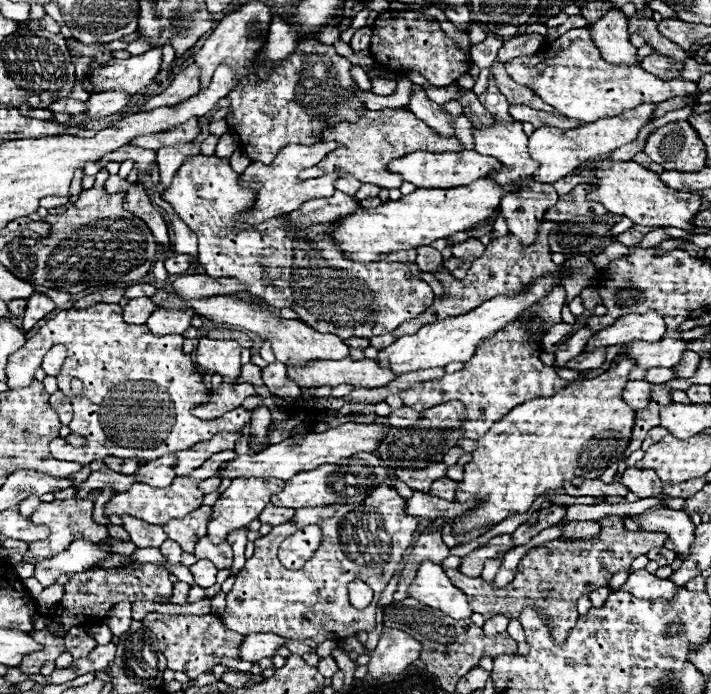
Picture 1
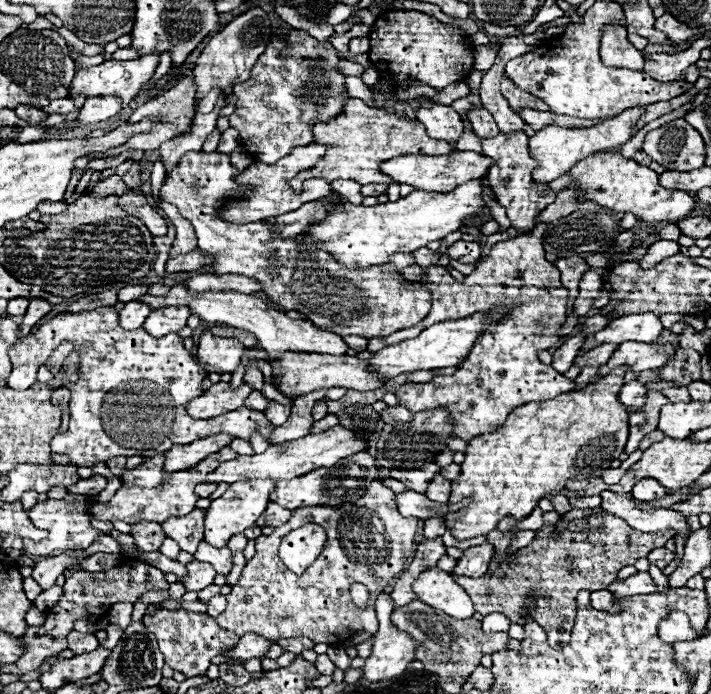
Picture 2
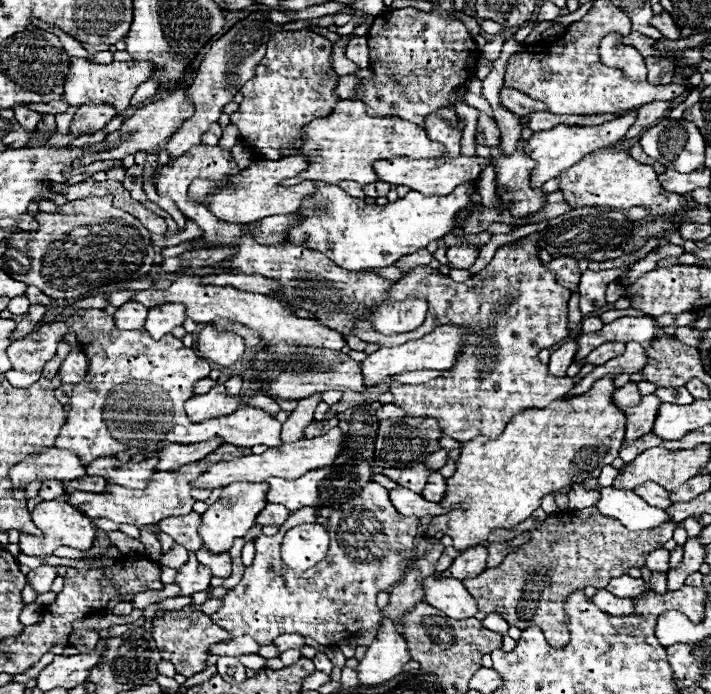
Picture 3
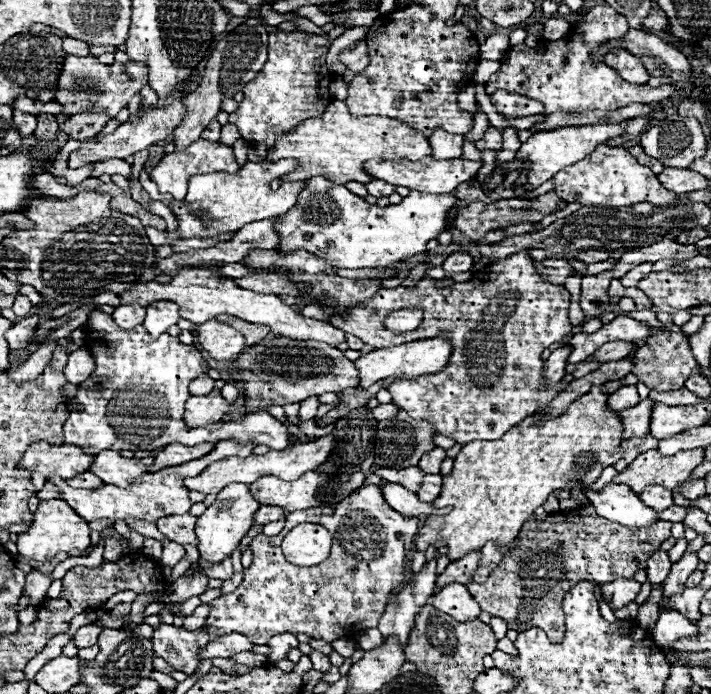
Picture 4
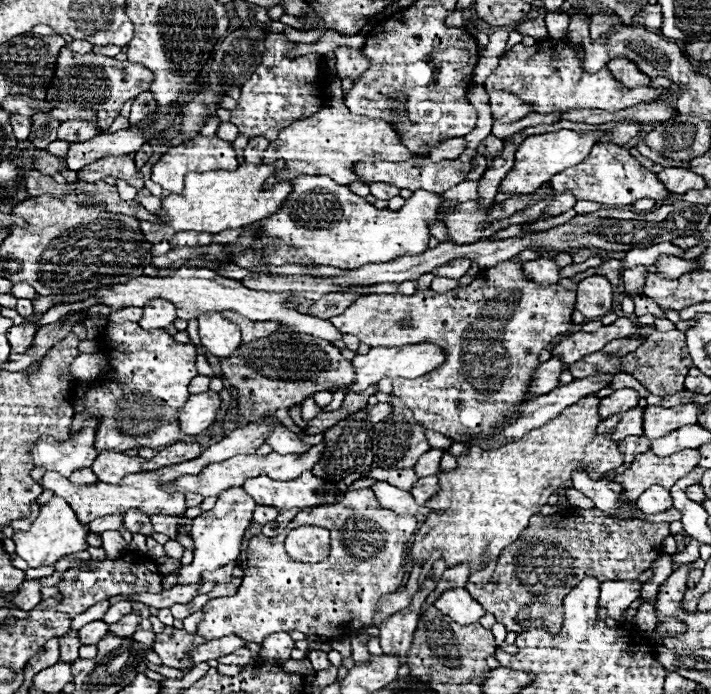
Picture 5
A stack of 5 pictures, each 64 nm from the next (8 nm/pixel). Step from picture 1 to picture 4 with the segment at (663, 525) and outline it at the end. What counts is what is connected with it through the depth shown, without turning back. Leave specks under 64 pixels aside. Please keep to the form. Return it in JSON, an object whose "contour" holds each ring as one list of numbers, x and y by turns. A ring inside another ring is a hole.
{"contour":[[580,480,576,484,582,486,584,494,590,498,592,506,602,518,608,518,612,522,618,522,630,528,640,528,640,526,648,526,656,522,658,512,644,508,642,500,624,484,610,482,598,492,588,490,586,484,582,484]]}

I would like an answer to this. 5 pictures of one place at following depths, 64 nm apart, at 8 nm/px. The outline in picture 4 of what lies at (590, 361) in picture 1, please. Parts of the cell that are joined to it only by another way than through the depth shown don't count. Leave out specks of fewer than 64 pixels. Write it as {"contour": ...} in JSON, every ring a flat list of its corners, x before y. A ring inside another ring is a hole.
{"contour":[[614,340,614,342,604,344,604,348,596,350,594,356,596,356,596,360,600,360,600,362,608,362,608,360,610,360,610,362,612,362,612,360,622,360,622,358,626,358,626,356,632,352,632,348,634,348,634,342]]}

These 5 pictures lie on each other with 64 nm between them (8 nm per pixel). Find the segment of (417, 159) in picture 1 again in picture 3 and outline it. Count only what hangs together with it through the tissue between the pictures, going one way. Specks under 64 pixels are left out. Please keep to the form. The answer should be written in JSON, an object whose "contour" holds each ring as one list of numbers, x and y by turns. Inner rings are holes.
{"contour":[[458,156,458,158,428,158,428,160,412,160,412,158,396,158,396,160,376,160,374,172,378,174,380,180,390,182,394,186,408,186,410,190,422,192,426,196,446,196,450,194,456,186,464,182,472,182,480,176,480,172,488,166,490,162,486,158,468,158,468,156]]}

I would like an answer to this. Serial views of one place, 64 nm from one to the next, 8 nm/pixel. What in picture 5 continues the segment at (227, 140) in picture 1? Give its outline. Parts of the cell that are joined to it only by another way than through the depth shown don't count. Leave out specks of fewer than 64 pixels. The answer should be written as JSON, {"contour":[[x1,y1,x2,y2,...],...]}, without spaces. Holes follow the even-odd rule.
{"contour":[[222,122,220,126,218,126,218,138,222,138,222,140,228,140,228,142,234,142,236,140,236,136,238,136,238,128,232,124,232,122]]}

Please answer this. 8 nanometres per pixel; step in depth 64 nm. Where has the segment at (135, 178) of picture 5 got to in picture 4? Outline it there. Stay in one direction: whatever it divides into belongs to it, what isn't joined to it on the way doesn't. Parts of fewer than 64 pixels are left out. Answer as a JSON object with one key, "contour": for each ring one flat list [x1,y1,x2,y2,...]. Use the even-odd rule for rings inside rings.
{"contour":[[107,159,94,164,94,170,90,174,90,178,100,178,102,174,120,174,124,178,130,180,130,164,123,159]]}

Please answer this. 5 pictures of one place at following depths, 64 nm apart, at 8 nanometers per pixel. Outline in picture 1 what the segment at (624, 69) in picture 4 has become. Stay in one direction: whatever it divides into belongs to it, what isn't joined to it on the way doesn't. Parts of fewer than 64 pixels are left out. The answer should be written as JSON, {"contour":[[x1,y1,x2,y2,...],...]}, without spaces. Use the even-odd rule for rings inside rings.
{"contour":[[610,10,592,26,592,36,602,52,602,58,610,64,638,66,638,48,630,44,628,20,620,10]]}

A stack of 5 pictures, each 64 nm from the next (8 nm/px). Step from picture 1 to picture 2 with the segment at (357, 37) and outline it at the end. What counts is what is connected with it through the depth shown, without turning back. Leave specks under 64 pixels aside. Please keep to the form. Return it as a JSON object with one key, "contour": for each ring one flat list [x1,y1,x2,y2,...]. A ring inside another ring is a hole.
{"contour":[[352,38,352,40,350,40,350,44,348,44,348,48,350,48,352,56,366,54,366,52,368,52,368,48,370,48,370,42,368,42,368,38]]}

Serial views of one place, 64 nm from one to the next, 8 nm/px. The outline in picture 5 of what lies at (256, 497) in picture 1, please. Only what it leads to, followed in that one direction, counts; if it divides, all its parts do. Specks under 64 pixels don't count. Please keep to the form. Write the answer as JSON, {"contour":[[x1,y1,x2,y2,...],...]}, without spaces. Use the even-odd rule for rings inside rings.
{"contour":[[228,488,218,496,216,506,210,512,200,514,192,520,190,538,194,540,194,560,188,566,182,566,178,572,178,584,196,584,200,582,200,574,206,570,216,570,240,556,240,544,246,528,252,522,252,508,258,504,242,490]]}

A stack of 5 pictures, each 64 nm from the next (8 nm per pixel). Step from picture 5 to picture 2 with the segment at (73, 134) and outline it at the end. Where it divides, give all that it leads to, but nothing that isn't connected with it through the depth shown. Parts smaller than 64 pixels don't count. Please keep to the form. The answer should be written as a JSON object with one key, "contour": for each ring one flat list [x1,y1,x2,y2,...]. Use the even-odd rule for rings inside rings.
{"contour":[[110,96,110,98,88,98,82,106,82,110,78,112,74,128,96,126,96,124,116,116,120,110,122,110,122,104,114,96]]}

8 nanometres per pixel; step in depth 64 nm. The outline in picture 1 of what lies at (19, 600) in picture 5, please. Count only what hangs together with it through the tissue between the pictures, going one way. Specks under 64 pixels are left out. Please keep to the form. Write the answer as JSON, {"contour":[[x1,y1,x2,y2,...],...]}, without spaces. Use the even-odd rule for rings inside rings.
{"contour":[[78,540,76,544,68,546,68,550,42,560,36,564,34,578,46,588,56,582,58,576,68,574,68,572,84,572,96,566,100,560,110,556,110,546,96,546,86,540]]}

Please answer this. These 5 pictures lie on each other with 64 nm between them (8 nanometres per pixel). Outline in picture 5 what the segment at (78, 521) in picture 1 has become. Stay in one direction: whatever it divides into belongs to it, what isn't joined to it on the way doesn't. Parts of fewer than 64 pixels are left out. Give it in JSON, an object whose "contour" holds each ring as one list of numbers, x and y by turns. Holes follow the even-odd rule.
{"contour":[[54,496,48,504,40,506,40,514,32,522,30,530,28,532,16,532,12,536,12,540,16,542,16,554,20,558,24,558,30,568,40,568,40,566,52,566,64,556,88,550,86,532,88,530,76,520,76,516,72,516,72,508,68,508,68,504,64,500]]}

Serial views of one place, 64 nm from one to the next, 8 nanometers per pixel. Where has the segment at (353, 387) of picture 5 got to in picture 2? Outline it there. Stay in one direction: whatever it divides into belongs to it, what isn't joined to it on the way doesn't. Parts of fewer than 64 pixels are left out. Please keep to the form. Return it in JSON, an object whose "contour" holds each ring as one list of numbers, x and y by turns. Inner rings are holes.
{"contour":[[476,314,472,318,464,318,464,320,448,320,448,322,440,322,434,324,430,328,426,328,418,338,414,340,404,340,400,344,394,346,386,346,382,350,378,350,370,360,368,360,368,370,382,376,384,380,394,378,398,374,406,374,406,372,416,372,416,370,436,370,436,368,450,368,450,366,458,366,466,356,468,350,472,348,474,340,480,336,480,332,484,328,488,328,498,316,484,316,484,314]]}

